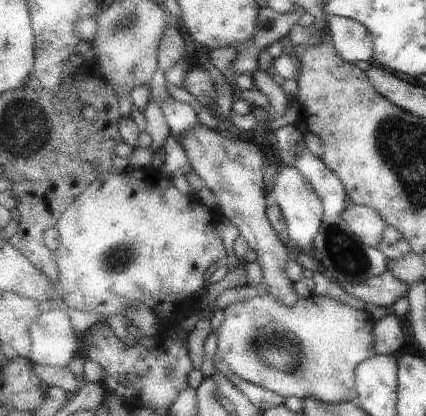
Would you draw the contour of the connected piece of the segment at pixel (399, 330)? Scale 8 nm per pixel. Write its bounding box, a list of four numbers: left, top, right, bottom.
[373,312,404,355]

